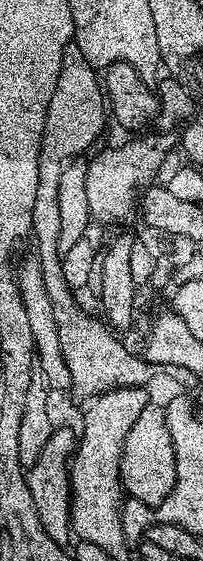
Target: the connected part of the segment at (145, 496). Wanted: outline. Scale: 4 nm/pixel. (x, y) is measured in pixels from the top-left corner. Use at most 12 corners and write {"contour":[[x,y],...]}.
{"contour":[[148,401],[120,459],[124,492],[149,509],[176,486],[166,406]]}

